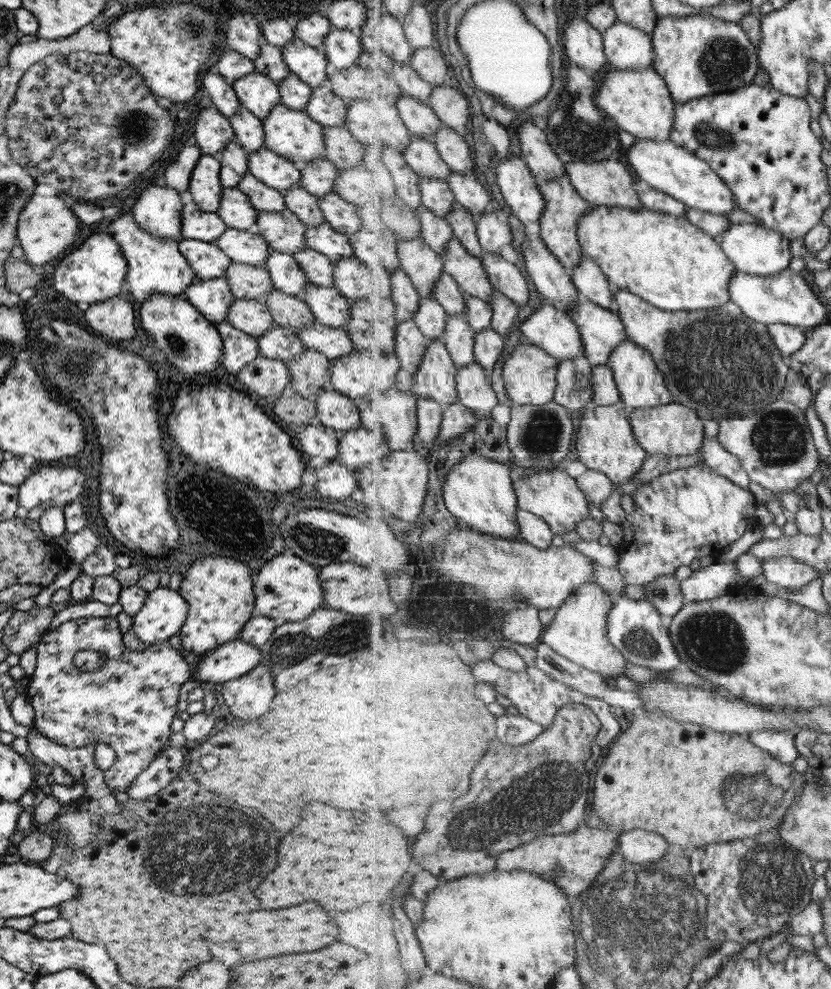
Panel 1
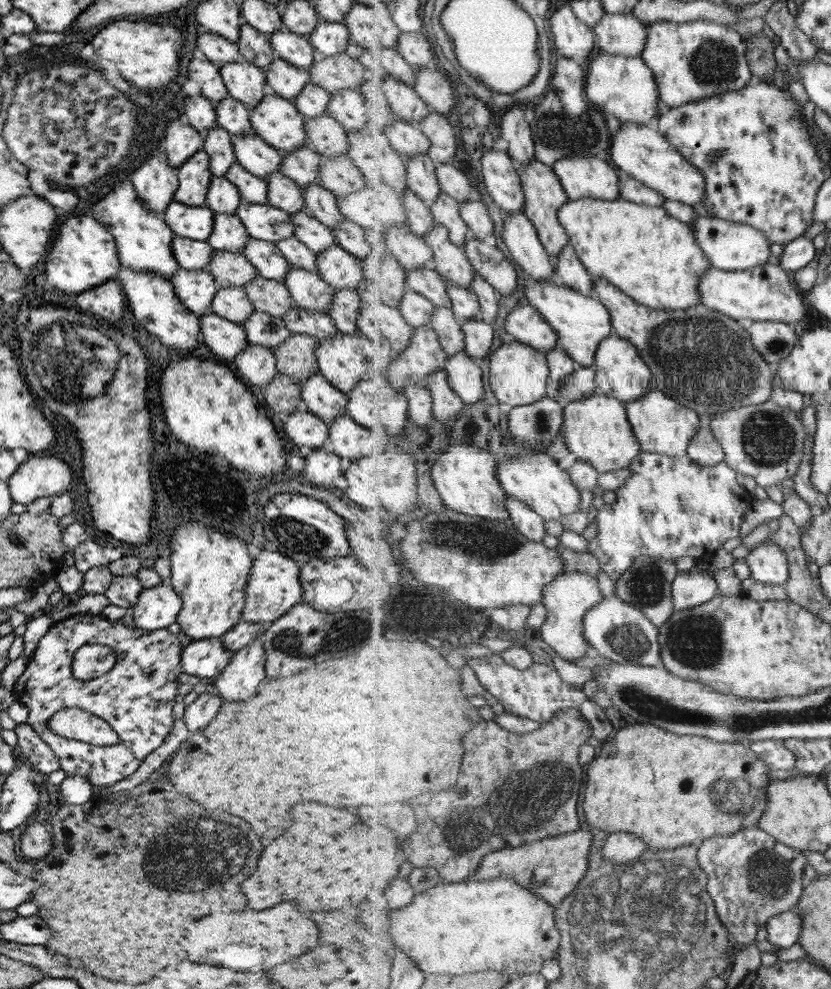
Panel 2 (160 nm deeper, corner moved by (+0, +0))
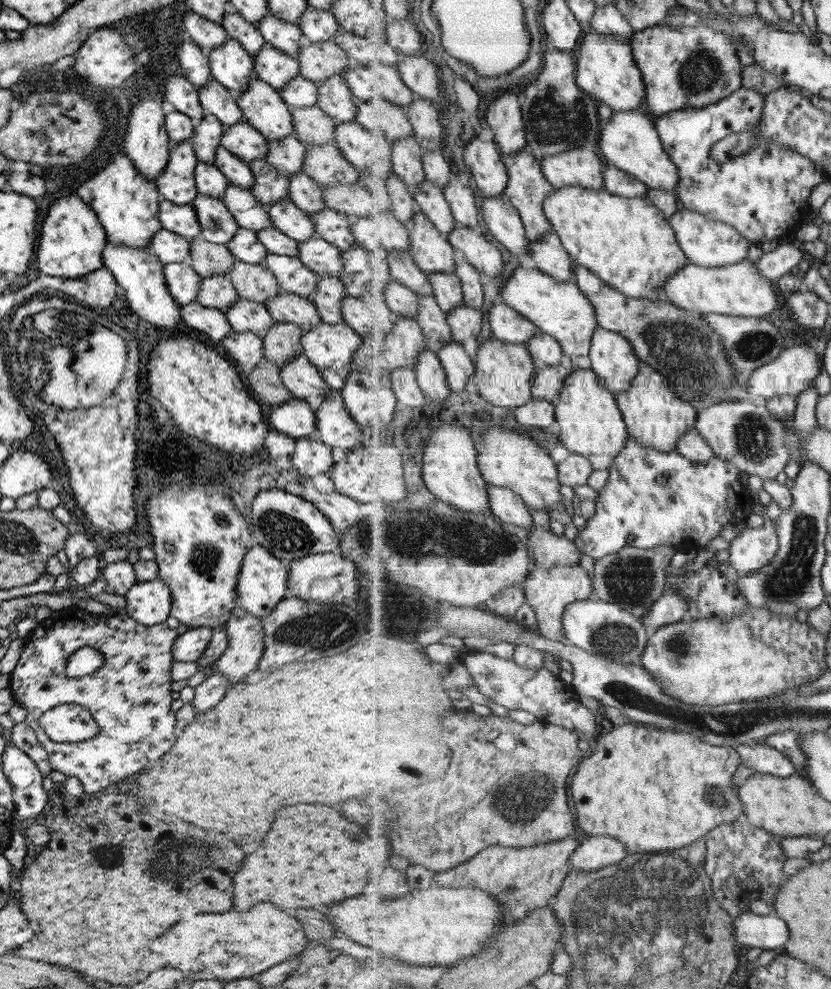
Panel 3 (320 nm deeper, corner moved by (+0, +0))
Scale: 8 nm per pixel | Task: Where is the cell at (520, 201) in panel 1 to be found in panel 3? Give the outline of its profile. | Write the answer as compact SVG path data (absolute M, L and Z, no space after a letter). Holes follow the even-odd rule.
M473 135L464 150L465 162L470 166L470 172L485 198L505 197L504 192L509 182L509 175L502 156L503 153L495 140L487 142L476 135Z

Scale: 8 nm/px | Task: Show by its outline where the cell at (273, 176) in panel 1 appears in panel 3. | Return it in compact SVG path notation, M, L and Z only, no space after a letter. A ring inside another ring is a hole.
M245 121L223 126L220 145L245 164L255 159L264 160L267 152L266 138Z

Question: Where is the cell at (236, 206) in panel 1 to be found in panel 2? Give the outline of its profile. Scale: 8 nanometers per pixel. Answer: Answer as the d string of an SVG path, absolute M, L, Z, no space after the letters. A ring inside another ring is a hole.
M210 176L205 193L205 207L214 213L234 214L239 202L240 196L233 184L224 176Z

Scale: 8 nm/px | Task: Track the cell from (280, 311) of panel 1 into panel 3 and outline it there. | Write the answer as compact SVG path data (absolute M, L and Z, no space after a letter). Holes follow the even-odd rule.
M235 260L231 269L227 278L233 283L238 299L265 304L269 298L281 292L275 277L261 263L249 264Z

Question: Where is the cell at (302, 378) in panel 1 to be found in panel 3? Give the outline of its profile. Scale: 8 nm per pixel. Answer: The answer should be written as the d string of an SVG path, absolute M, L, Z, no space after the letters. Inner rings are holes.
M273 323L261 337L263 343L263 357L280 367L289 362L293 356L299 356L301 352L301 330L295 323Z

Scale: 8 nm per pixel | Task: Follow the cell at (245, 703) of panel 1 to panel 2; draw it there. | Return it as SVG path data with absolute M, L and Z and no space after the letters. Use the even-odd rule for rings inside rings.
M261 636L234 651L227 666L213 680L218 695L225 701L237 701L255 694L264 674L264 648Z

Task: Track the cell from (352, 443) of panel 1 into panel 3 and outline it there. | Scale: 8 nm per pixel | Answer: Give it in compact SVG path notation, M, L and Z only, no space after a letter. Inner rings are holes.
M329 389L315 413L314 437L330 446L336 453L361 445L360 428L349 417L340 391Z

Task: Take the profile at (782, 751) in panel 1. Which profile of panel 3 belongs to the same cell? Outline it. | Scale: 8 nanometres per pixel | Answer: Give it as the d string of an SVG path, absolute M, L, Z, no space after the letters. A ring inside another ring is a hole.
M749 744L749 745L739 745L736 747L736 750L739 751L741 759L743 759L743 766L750 767L756 772L771 774L775 777L780 778L790 778L799 773L795 764L788 758L787 755L783 752L776 750L775 748L765 745L765 744Z

